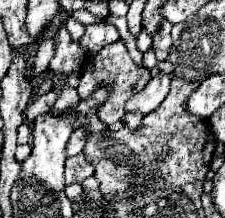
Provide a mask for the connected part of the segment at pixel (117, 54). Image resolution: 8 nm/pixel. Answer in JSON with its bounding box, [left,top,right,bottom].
[78,41,152,125]

